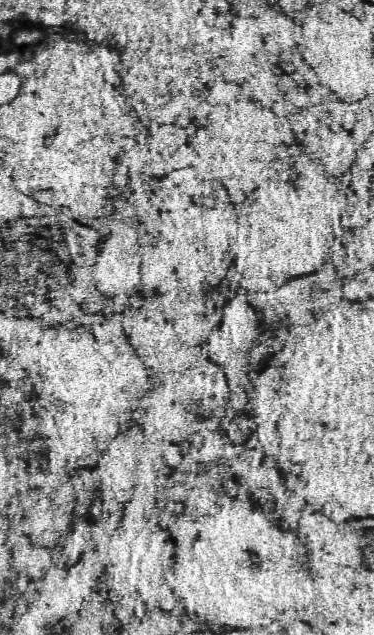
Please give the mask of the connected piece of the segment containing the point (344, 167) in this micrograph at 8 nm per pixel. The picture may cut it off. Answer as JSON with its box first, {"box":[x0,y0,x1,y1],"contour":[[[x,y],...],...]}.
{"box":[289,108,357,180],"contour":[[[301,108],[297,114],[291,116],[291,124],[289,124],[295,140],[305,146],[315,160],[321,166],[321,172],[331,178],[337,180],[341,174],[349,172],[349,168],[353,168],[355,160],[357,160],[357,144],[351,138],[351,134],[342,126],[337,126],[333,122],[333,118],[329,114],[325,114],[319,108]]]}

